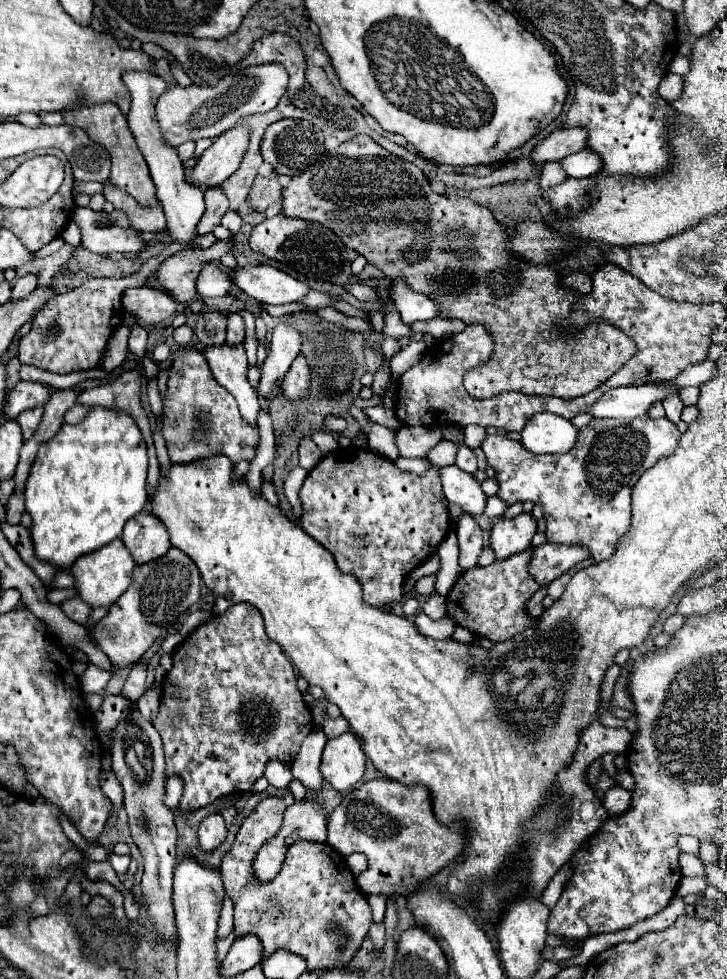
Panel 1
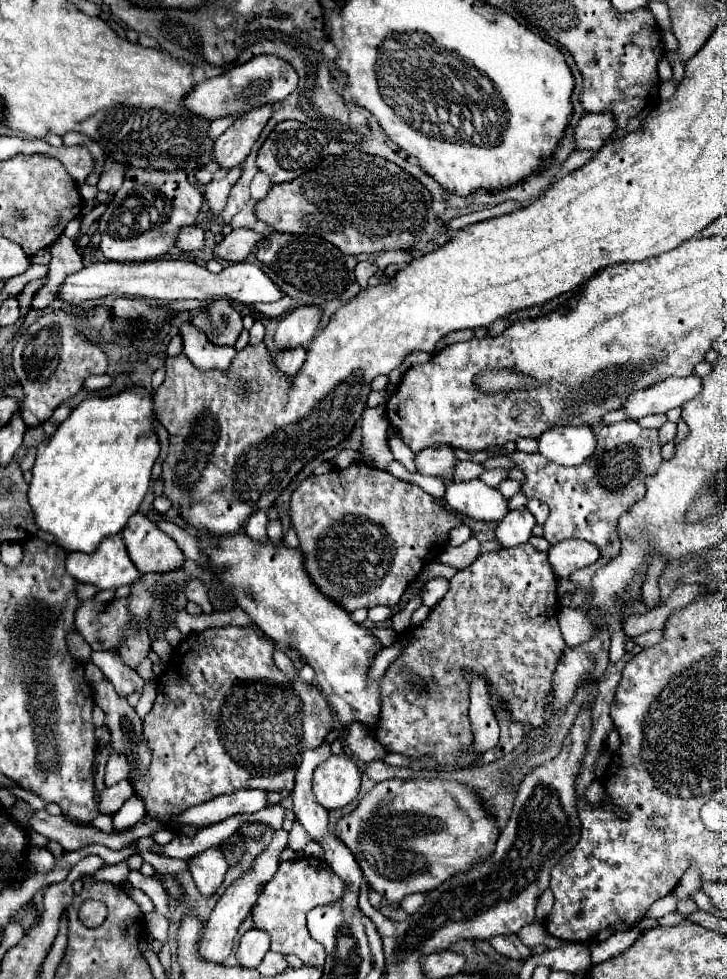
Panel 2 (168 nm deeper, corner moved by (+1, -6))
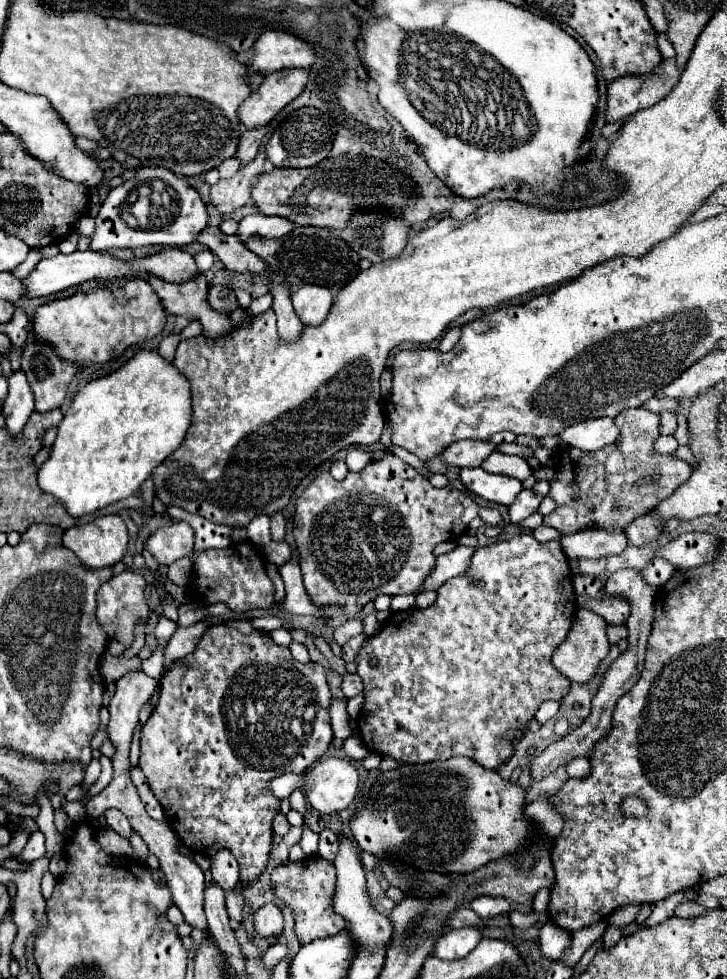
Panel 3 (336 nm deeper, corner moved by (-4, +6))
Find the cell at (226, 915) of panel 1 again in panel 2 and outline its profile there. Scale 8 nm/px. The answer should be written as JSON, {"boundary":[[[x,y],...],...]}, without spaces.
{"boundary":[[[277,829],[273,833],[273,839],[271,843],[267,845],[267,849],[255,857],[253,865],[249,871],[245,871],[231,887],[225,889],[225,893],[221,895],[221,899],[217,901],[207,925],[205,925],[205,933],[201,937],[201,943],[199,943],[199,951],[201,951],[201,957],[205,957],[207,961],[215,961],[215,963],[223,963],[227,959],[227,955],[231,953],[231,947],[233,947],[233,939],[237,935],[237,929],[241,925],[241,921],[251,913],[255,901],[259,899],[261,895],[261,889],[275,877],[277,869],[279,869],[279,855],[281,851],[287,847],[287,841],[289,841],[289,833],[285,829]]]}

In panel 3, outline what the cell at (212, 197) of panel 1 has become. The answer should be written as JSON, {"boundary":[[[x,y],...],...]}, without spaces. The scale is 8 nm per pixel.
{"boundary":[[[264,125],[264,127],[258,127],[258,129],[246,129],[240,137],[240,143],[238,143],[238,153],[236,153],[236,159],[240,163],[248,163],[256,157],[258,153],[258,147],[260,147],[260,141],[262,137],[266,135],[270,125]]]}

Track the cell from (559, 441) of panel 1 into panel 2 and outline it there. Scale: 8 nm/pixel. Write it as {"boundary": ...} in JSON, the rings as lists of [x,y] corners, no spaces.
{"boundary":[[[561,425],[541,433],[539,453],[559,465],[581,465],[595,451],[591,427]]]}

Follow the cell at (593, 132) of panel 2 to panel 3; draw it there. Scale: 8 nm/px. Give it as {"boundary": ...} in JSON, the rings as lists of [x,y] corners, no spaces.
{"boundary":[[[664,59],[650,75],[626,75],[608,83],[608,121],[620,121],[666,97],[676,85],[680,71],[674,59]]]}

